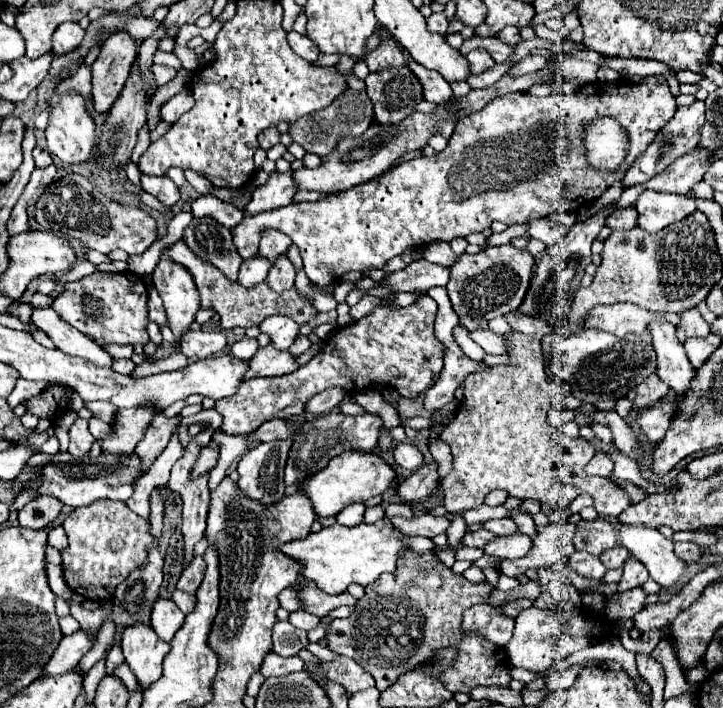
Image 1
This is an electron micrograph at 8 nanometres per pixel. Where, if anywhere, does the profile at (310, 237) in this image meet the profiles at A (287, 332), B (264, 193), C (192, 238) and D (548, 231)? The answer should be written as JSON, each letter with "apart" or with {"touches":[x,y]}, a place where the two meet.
{"A":"apart","B":{"touches":[269,210]},"C":{"touches":[235,246]},"D":{"touches":[534,218]}}

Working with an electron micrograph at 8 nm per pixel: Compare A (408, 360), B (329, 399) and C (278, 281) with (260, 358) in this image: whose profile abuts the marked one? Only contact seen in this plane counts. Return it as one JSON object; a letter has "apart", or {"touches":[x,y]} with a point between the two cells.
{"A":{"touches":[273,375]},"B":"apart","C":"apart"}

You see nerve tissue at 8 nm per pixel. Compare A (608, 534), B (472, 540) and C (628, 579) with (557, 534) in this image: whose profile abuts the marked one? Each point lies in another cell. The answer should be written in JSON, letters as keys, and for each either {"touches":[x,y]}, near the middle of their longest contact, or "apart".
{"A":{"touches":[573,537]},"B":"apart","C":"apart"}

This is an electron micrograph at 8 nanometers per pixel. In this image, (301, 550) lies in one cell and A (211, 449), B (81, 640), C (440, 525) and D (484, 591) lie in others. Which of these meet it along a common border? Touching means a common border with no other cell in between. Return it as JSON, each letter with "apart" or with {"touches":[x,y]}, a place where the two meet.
{"A":"apart","B":"apart","C":{"touches":[396,527]},"D":{"touches":[390,572]}}

